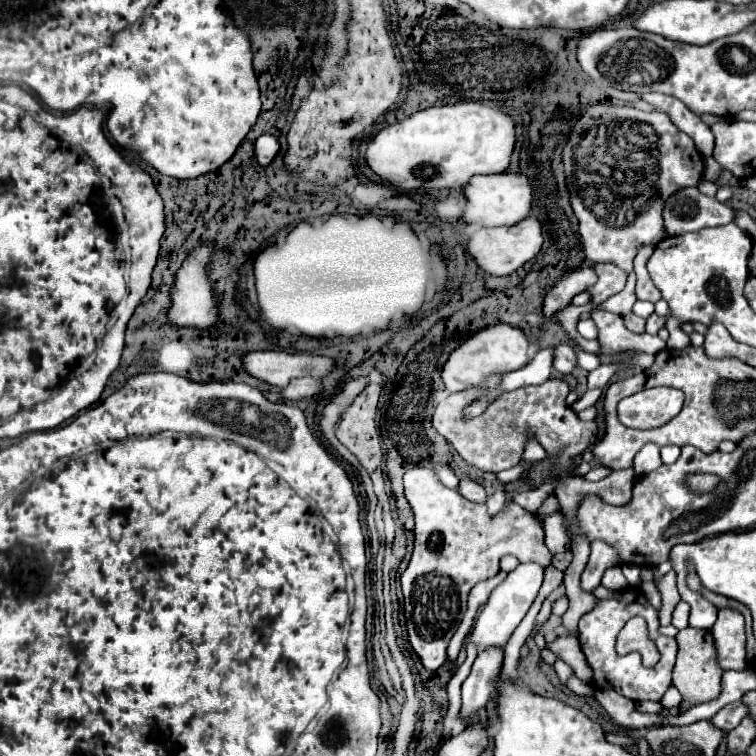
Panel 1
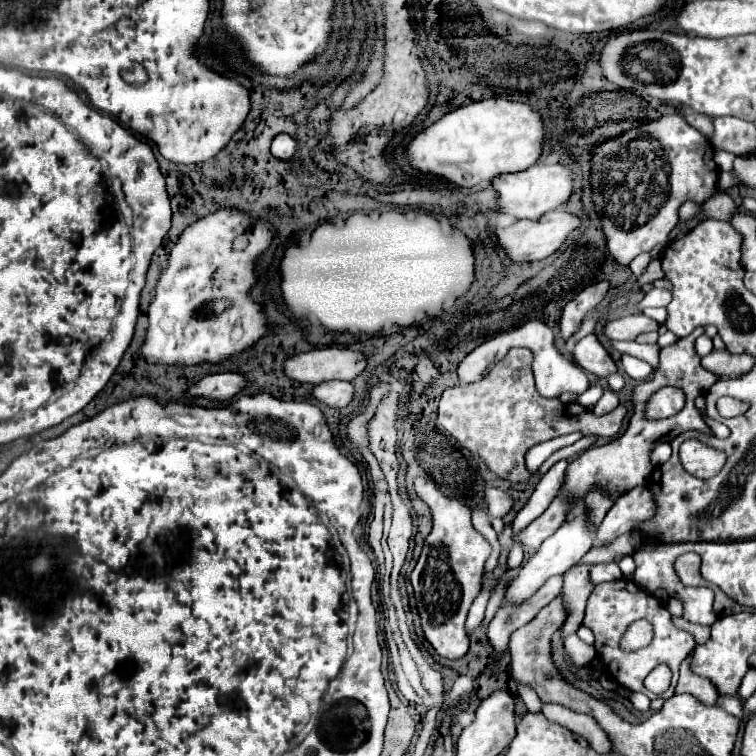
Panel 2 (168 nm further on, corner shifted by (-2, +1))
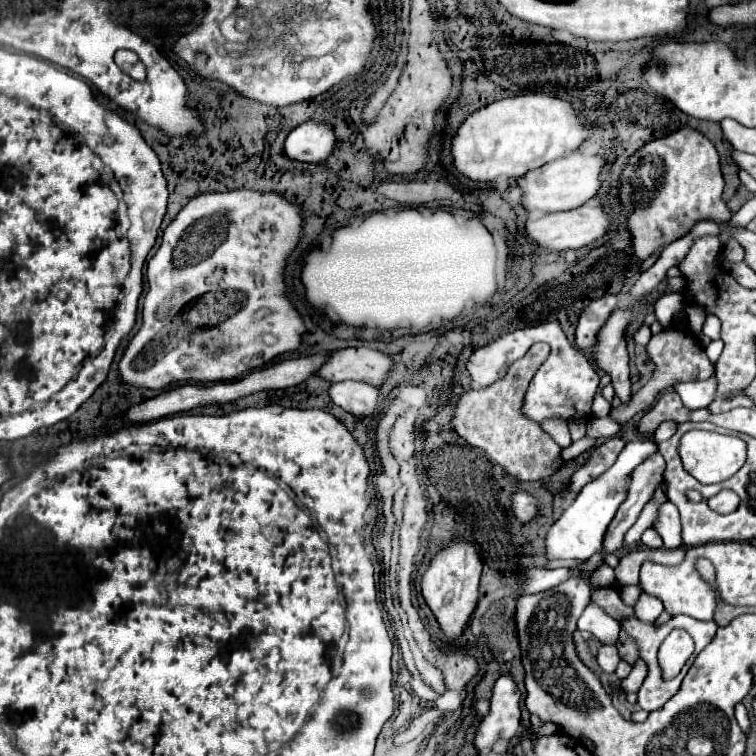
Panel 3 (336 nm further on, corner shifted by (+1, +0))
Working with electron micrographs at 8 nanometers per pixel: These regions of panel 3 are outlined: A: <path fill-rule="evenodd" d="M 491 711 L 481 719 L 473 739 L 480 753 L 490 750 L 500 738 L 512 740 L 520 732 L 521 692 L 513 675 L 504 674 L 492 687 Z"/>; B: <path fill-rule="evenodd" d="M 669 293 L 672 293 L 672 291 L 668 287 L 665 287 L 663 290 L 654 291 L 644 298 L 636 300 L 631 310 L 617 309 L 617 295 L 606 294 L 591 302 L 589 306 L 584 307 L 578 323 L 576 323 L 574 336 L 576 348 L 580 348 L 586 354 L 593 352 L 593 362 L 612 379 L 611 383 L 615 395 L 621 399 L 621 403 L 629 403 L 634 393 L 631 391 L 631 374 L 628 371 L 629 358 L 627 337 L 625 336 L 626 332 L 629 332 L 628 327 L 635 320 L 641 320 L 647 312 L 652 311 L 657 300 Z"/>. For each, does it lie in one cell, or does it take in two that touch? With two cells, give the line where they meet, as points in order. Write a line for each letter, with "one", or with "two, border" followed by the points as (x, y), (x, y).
A: one
B: two, border (616, 309), (608, 316), (600, 328), (597, 334), (597, 341), (592, 349), (593, 351)

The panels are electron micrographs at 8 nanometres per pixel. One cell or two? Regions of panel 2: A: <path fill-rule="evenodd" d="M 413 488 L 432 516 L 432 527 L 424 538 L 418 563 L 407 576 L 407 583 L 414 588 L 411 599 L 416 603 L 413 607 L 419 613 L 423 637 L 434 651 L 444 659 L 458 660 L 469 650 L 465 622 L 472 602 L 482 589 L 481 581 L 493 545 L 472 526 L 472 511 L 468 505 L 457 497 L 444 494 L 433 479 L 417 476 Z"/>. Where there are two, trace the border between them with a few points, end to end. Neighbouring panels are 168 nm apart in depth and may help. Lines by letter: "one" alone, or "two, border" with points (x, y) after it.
A: one

